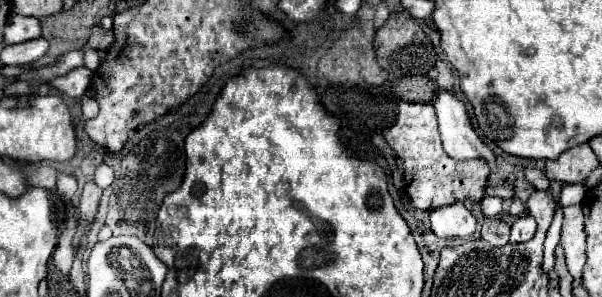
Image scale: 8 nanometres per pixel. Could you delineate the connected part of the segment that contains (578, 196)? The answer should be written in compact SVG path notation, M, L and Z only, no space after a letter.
M568 184L560 192L560 206L580 204L584 200L584 194L586 194L586 188L582 184Z

